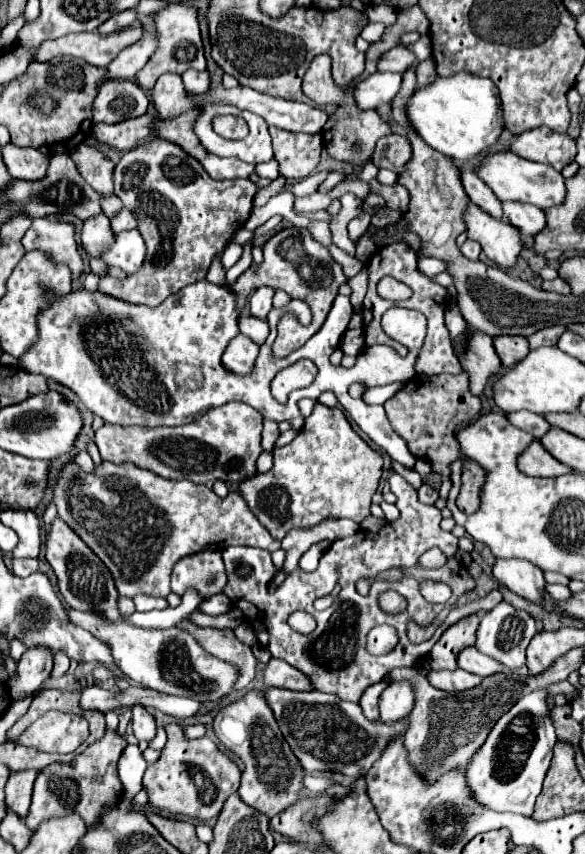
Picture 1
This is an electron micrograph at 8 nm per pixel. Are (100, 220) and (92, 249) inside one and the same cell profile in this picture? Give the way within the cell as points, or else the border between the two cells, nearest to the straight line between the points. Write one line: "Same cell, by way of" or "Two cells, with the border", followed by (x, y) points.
Same cell, by way of (95, 235)

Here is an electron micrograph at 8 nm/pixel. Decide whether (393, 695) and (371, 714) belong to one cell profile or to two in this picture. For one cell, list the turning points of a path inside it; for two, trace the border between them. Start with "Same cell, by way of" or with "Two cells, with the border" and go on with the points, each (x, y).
Two cells, with the border (382, 724), (382, 721), (380, 720), (380, 709), (378, 706), (378, 702), (381, 693), (388, 687), (389, 683)

